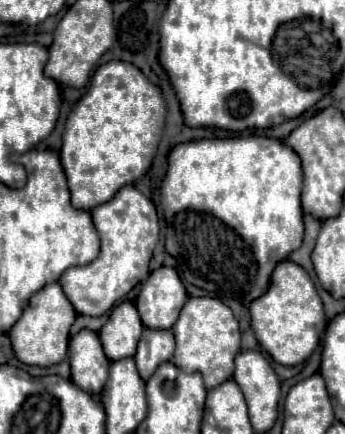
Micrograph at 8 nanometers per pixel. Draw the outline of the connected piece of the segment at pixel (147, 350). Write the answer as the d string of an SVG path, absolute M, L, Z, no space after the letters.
M150 330L142 332L134 362L142 380L148 380L154 370L162 364L172 360L174 354L174 334L170 330Z

